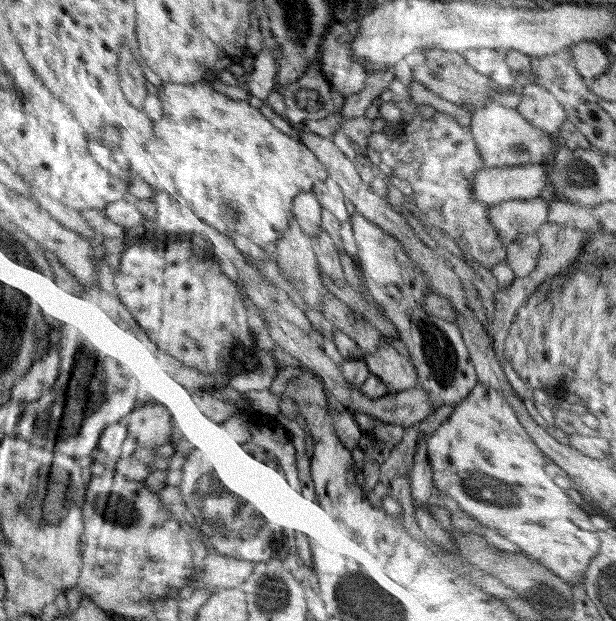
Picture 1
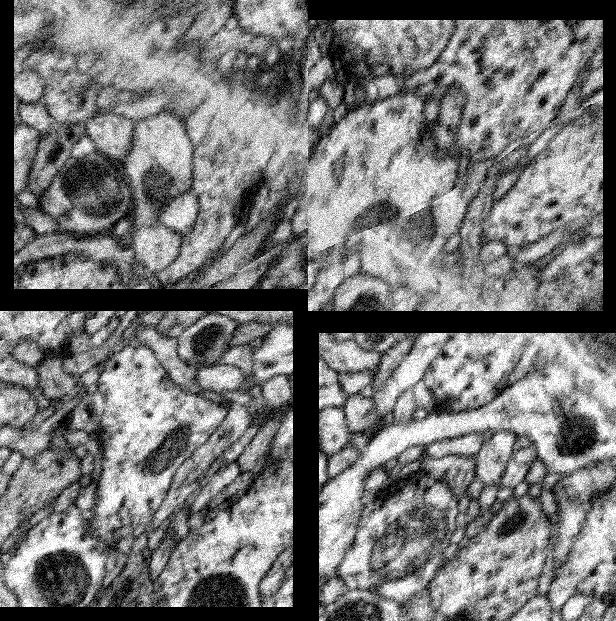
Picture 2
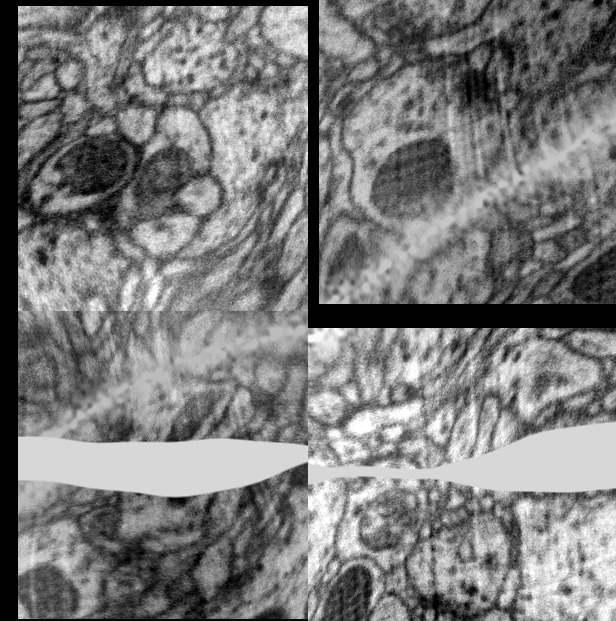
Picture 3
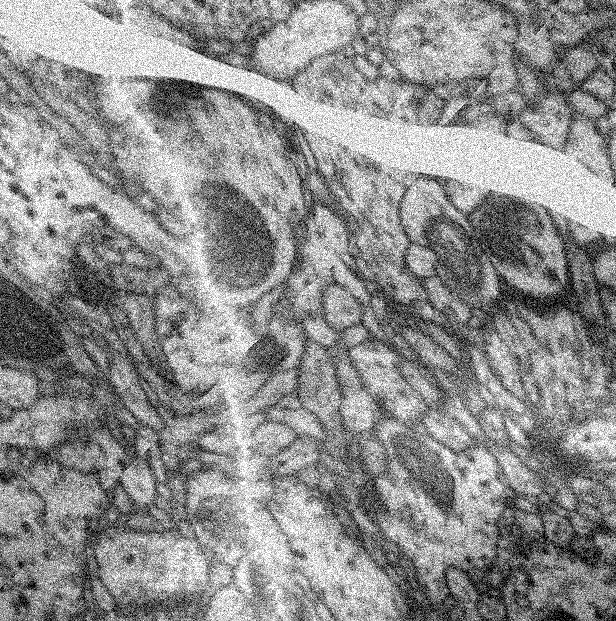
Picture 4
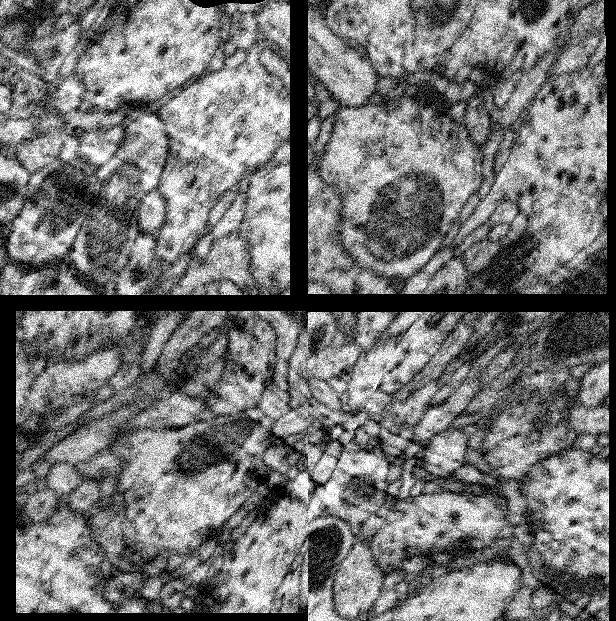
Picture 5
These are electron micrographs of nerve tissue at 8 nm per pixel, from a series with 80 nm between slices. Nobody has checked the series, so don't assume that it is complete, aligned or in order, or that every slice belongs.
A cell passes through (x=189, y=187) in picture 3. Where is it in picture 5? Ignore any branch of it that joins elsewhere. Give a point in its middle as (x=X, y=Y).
(x=153, y=216)

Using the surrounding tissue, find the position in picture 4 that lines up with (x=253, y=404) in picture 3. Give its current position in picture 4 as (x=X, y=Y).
(x=369, y=450)

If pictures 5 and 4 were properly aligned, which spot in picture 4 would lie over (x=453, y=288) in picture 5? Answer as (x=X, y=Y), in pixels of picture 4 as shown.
(x=164, y=315)

